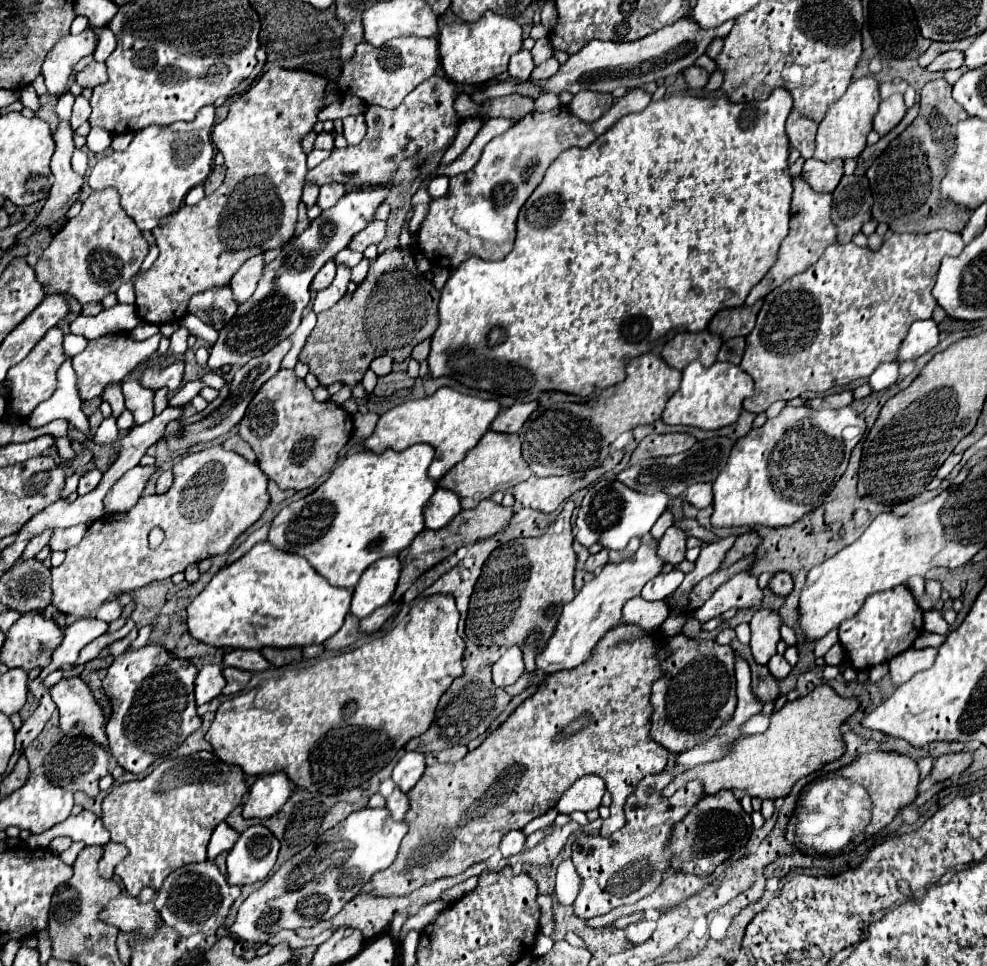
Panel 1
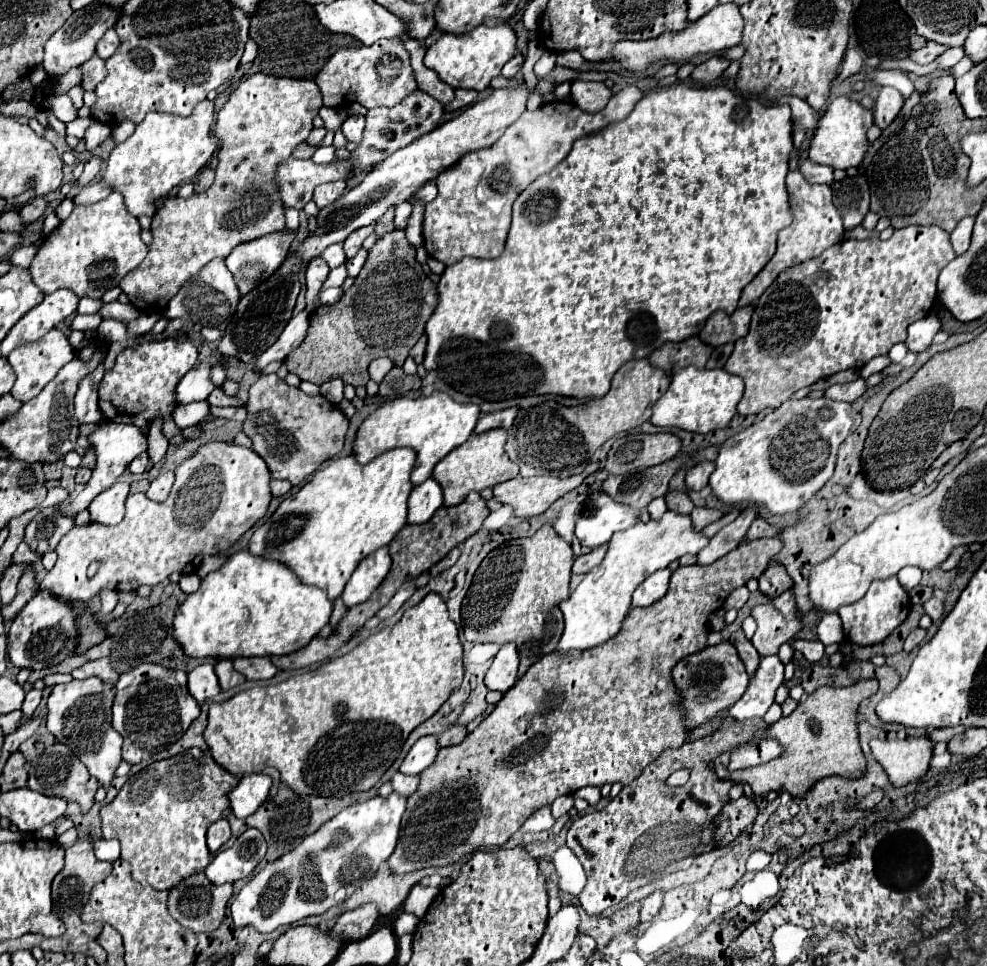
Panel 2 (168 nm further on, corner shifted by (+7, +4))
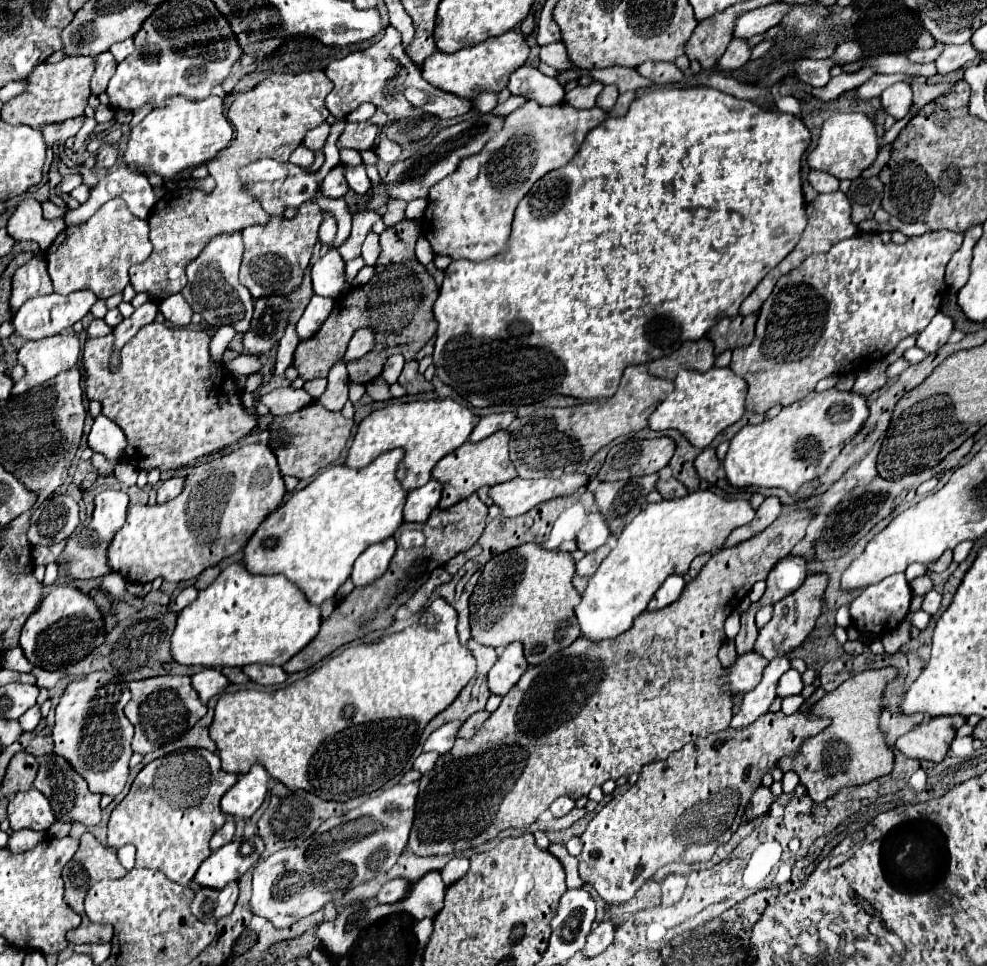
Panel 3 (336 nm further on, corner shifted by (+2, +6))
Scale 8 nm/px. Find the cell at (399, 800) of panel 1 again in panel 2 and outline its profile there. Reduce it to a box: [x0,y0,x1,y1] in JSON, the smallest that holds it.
[393,773,419,797]

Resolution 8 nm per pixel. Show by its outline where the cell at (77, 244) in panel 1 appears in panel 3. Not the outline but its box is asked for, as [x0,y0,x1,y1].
[46,199,152,299]

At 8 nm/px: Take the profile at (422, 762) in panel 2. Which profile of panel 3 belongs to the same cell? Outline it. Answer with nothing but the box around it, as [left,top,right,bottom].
[424,721,462,755]

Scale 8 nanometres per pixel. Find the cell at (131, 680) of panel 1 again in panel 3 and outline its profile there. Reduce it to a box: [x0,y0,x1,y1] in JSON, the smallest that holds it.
[124,675,206,755]

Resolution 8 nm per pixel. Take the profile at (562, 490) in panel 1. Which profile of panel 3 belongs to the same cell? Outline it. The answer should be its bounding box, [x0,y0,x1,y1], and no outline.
[490,473,586,517]

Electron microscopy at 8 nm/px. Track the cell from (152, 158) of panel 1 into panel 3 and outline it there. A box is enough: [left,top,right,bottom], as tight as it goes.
[124,95,232,179]

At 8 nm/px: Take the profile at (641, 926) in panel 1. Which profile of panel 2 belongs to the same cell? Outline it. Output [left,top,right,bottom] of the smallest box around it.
[639,891,663,923]

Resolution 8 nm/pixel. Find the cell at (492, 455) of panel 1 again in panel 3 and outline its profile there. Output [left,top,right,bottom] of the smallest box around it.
[432,431,516,509]

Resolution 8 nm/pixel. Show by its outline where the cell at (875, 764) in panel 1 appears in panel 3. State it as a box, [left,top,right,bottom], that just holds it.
[894,715,966,763]

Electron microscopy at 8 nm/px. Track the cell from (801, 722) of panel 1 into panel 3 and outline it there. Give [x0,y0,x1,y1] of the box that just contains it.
[780,667,896,803]

